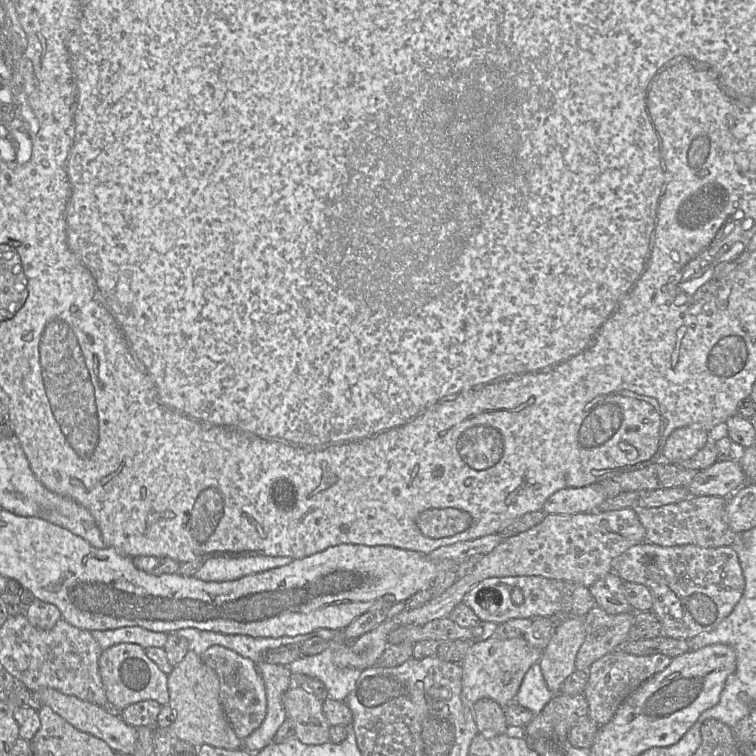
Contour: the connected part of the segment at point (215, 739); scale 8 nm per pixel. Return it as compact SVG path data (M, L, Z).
M188 650L167 676L167 684L168 705L175 713L174 722L168 729L179 739L195 747L203 744L227 750L238 750L243 747L243 741L236 736L220 704L218 676L198 654Z

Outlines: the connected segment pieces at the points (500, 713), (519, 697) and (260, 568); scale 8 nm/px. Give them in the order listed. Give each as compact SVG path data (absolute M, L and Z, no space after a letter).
M488 698L480 699L472 705L473 716L479 733L483 735L506 734L509 726L504 708Z
M535 663L527 670L515 697L515 703L538 714L553 696L546 685L539 664Z
M208 556L194 577L205 582L224 582L285 566L294 559L286 556Z

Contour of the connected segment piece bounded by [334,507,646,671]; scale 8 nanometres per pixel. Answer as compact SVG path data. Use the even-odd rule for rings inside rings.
M630 507L577 514L547 514L533 528L505 538L490 553L484 555L470 572L458 577L441 595L414 609L400 605L375 629L350 640L349 647L339 646L334 653L334 662L339 667L355 667L363 671L376 665L388 646L388 635L391 631L403 625L423 625L433 620L448 618L457 605L463 604L465 594L487 578L541 576L574 582L589 588L612 572L612 561L615 558L630 547L646 542L645 540L646 531L638 518L637 509Z

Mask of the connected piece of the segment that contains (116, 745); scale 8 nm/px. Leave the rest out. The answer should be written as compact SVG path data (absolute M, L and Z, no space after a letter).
M53 688L32 691L42 706L49 706L76 729L103 740L113 751L133 755L136 746L136 728L124 722L117 711L67 695Z

